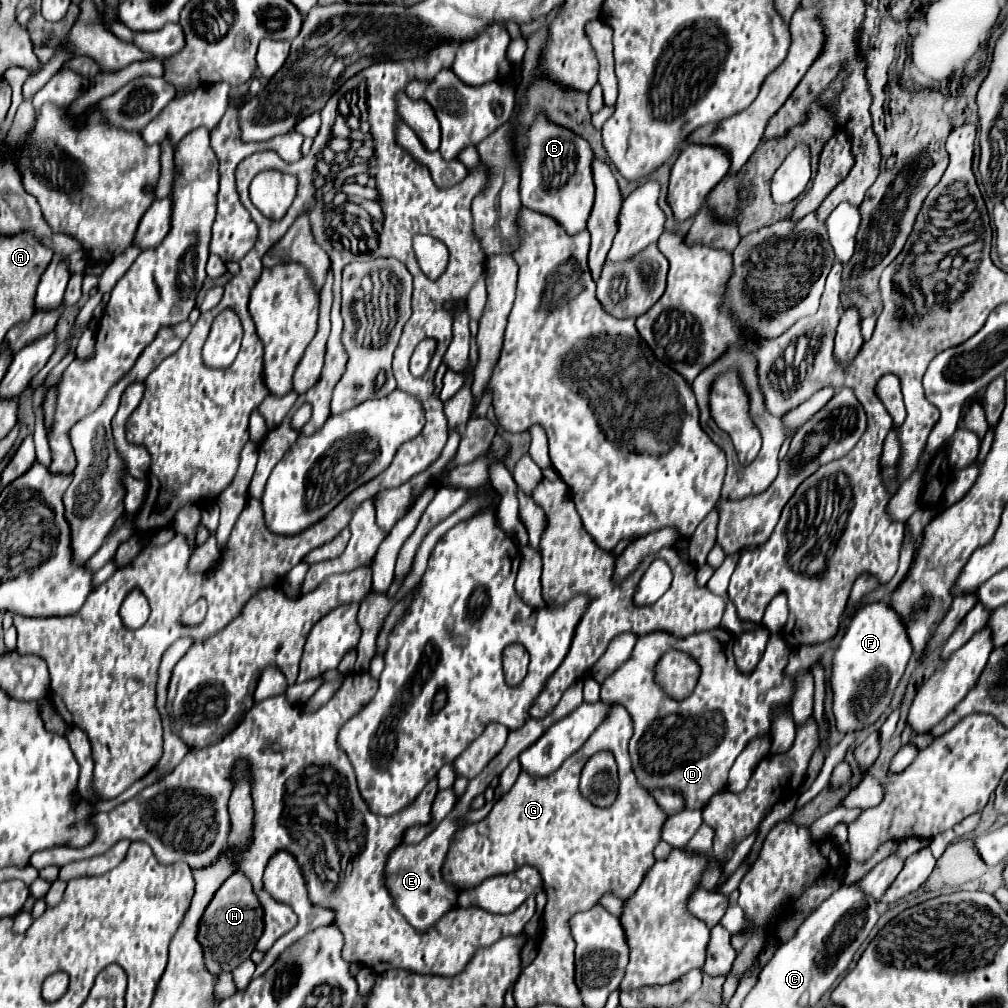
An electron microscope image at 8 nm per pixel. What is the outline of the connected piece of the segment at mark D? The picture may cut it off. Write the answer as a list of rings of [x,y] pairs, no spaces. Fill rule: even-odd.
[[[718,627],[678,639],[666,631],[638,637],[630,659],[604,679],[600,699],[606,705],[620,703],[634,721],[630,759],[638,783],[648,789],[674,789],[684,799],[684,809],[702,809],[708,799],[726,787],[728,771],[746,743],[770,731],[772,709],[790,703],[794,683],[784,675],[790,647],[780,635],[770,635],[764,657],[752,673],[740,673],[732,655],[734,637]],[[671,649],[684,651],[700,663],[700,679],[694,693],[682,701],[670,699],[652,677],[656,661]]]

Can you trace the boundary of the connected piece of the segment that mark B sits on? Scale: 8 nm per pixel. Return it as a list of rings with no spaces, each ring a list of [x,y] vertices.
[[[538,113],[530,125],[530,147],[520,163],[520,197],[522,205],[554,217],[570,235],[586,229],[594,203],[594,181],[590,163],[594,151],[590,143],[572,129],[556,125],[546,113]]]

